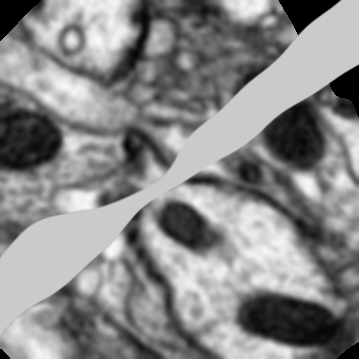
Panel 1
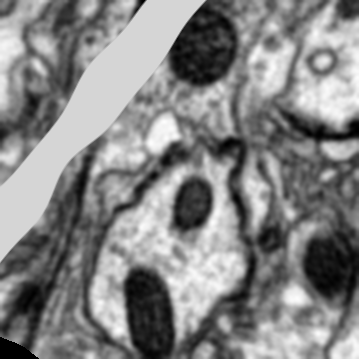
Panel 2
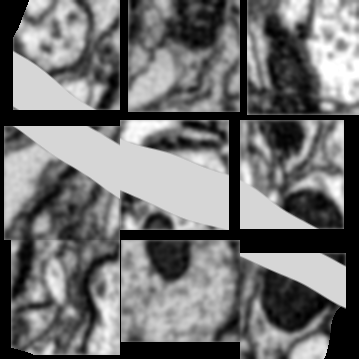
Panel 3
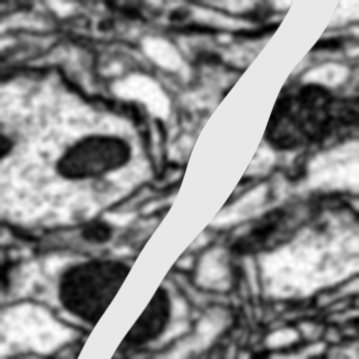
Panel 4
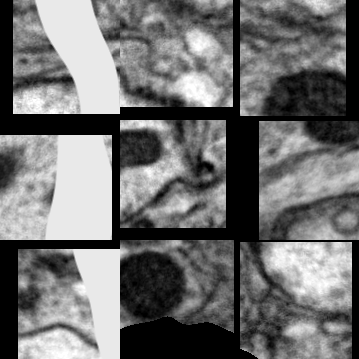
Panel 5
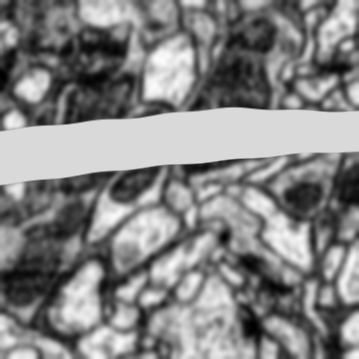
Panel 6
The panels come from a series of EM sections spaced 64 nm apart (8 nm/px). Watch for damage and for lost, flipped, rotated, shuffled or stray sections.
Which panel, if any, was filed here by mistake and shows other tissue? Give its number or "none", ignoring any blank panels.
6

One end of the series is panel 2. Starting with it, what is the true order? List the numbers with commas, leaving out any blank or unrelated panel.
2, 1, 5, 4, 3

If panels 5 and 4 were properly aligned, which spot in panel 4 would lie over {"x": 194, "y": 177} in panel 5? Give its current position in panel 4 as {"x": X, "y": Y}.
{"x": 162, "y": 177}

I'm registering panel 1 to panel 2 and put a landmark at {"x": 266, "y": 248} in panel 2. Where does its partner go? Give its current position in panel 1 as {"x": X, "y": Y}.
{"x": 254, "y": 178}

